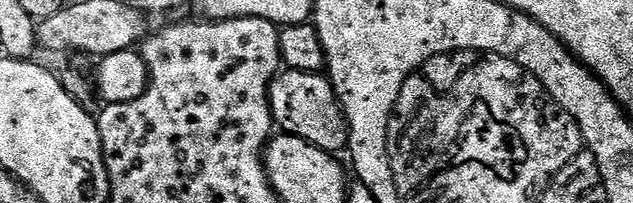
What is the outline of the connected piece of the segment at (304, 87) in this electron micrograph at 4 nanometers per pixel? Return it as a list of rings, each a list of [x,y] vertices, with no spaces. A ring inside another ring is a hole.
[[[284,69],[276,74],[268,88],[268,102],[275,128],[281,134],[302,139],[333,155],[347,150],[348,120],[344,118],[344,109],[336,98],[332,82],[323,72],[303,73]]]

